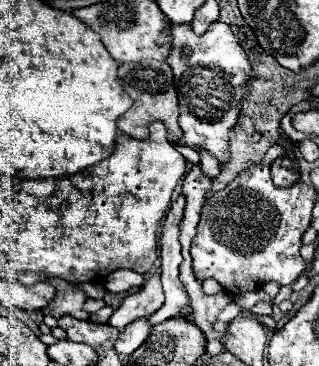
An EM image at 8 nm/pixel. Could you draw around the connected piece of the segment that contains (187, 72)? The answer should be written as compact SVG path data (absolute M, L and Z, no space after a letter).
M221 20L213 22L211 28L203 34L203 36L195 36L195 32L191 30L191 26L171 26L171 34L173 34L173 50L171 56L167 58L167 64L173 68L175 74L175 90L179 96L179 108L181 108L181 116L179 116L179 126L183 128L183 136L177 142L179 146L189 146L193 150L205 150L209 154L213 154L219 160L219 166L229 164L231 160L231 150L229 150L229 134L233 130L233 126L237 124L239 112L243 108L245 96L249 94L251 82L257 78L251 58L245 52L245 48L241 46L239 38L235 36L233 28L229 28L227 24L223 24Z

